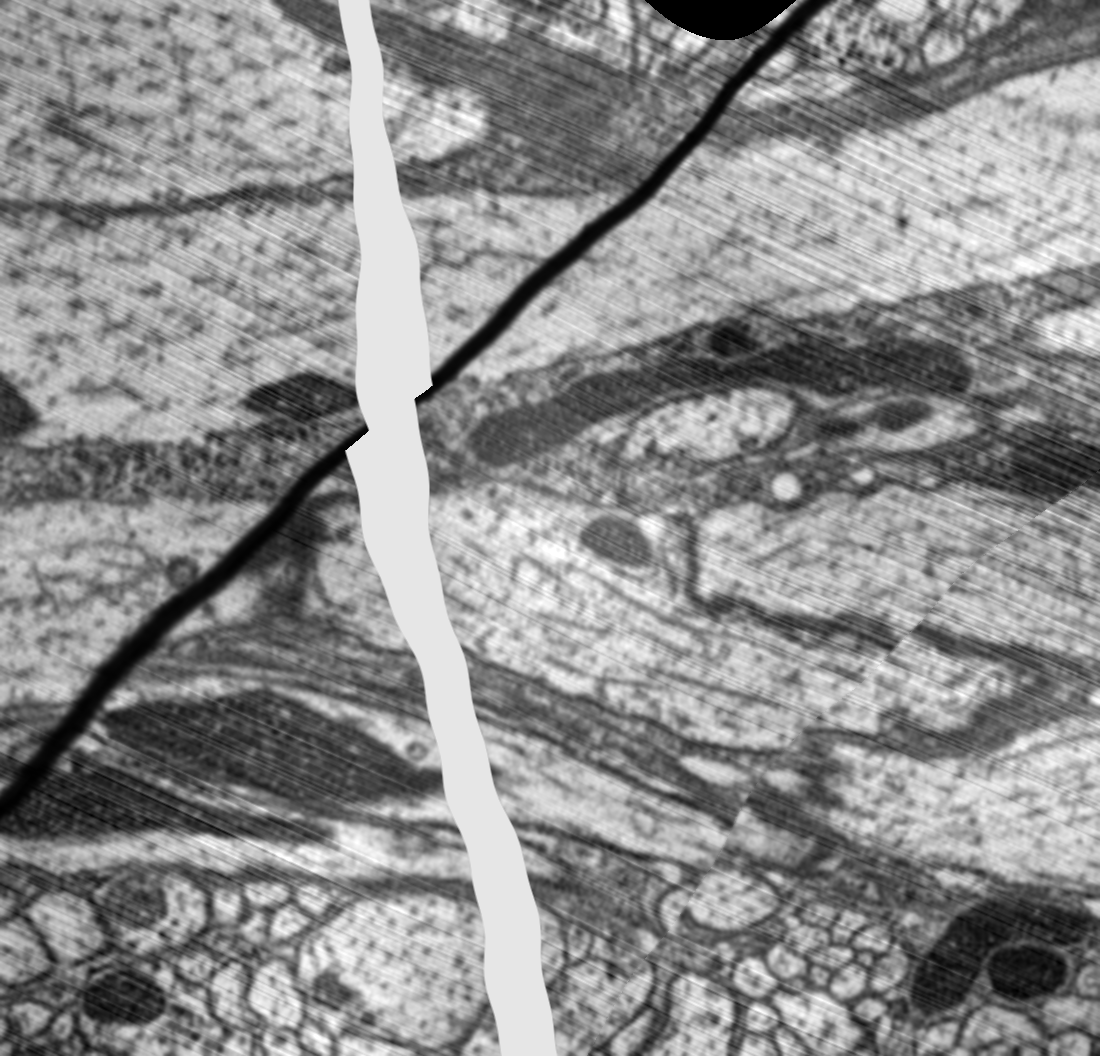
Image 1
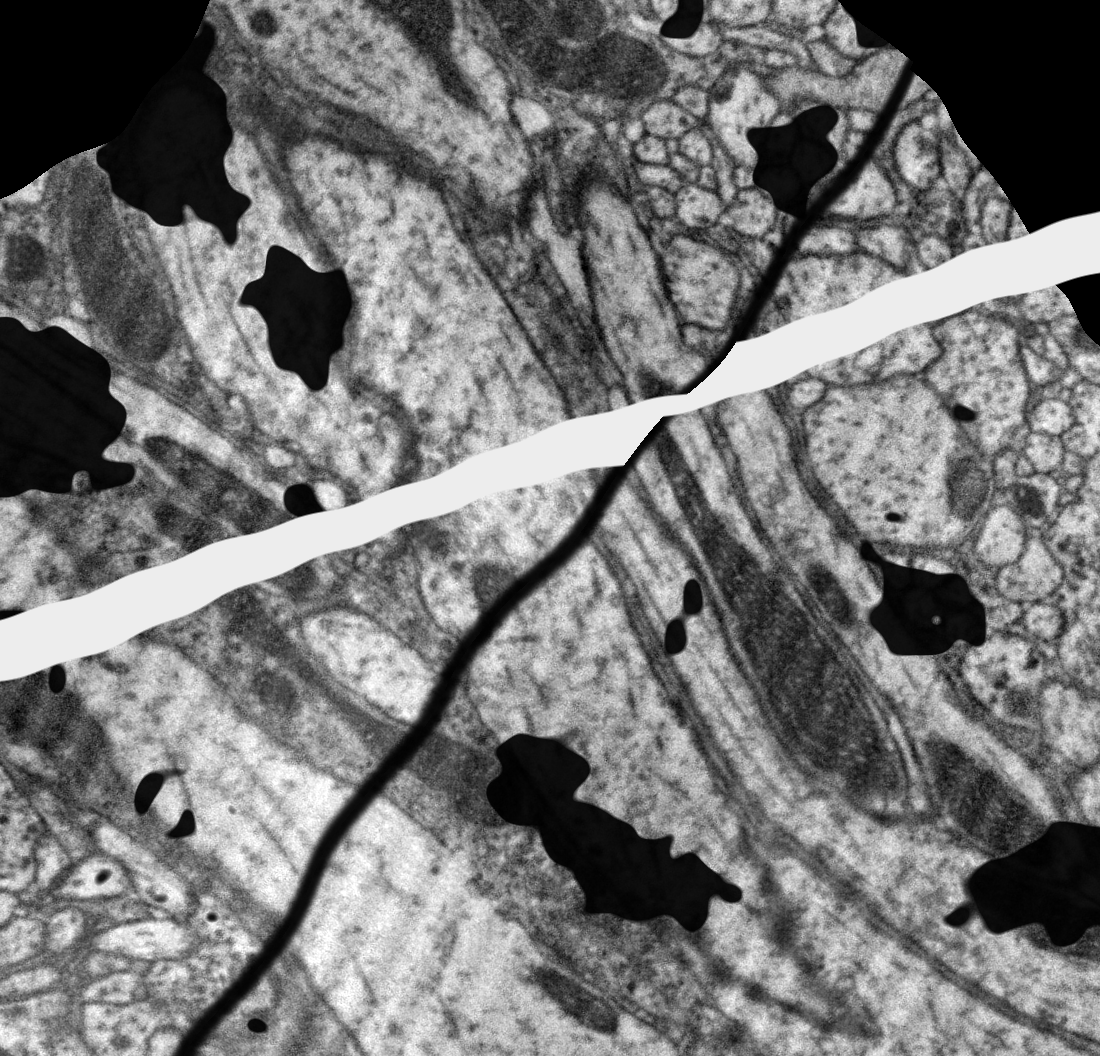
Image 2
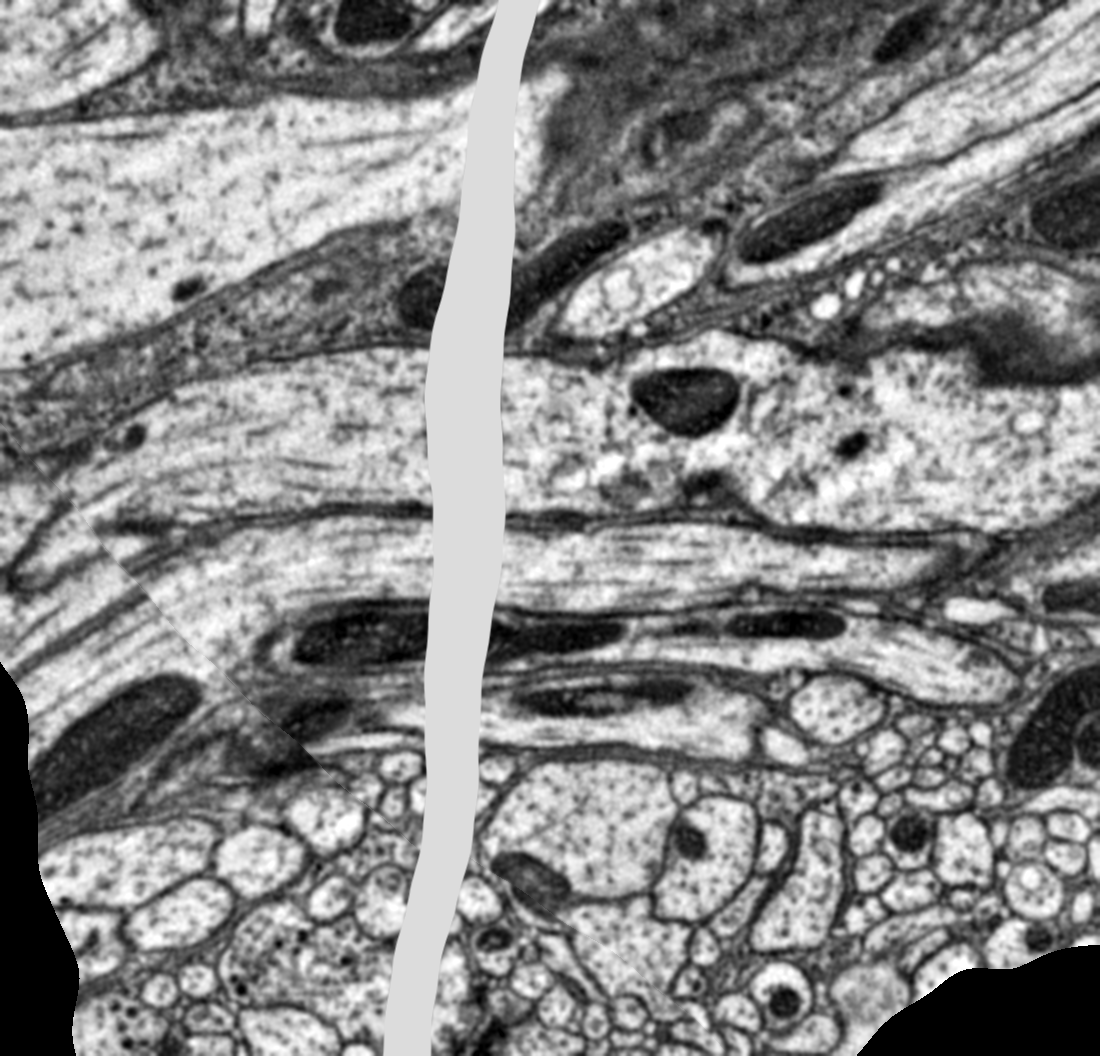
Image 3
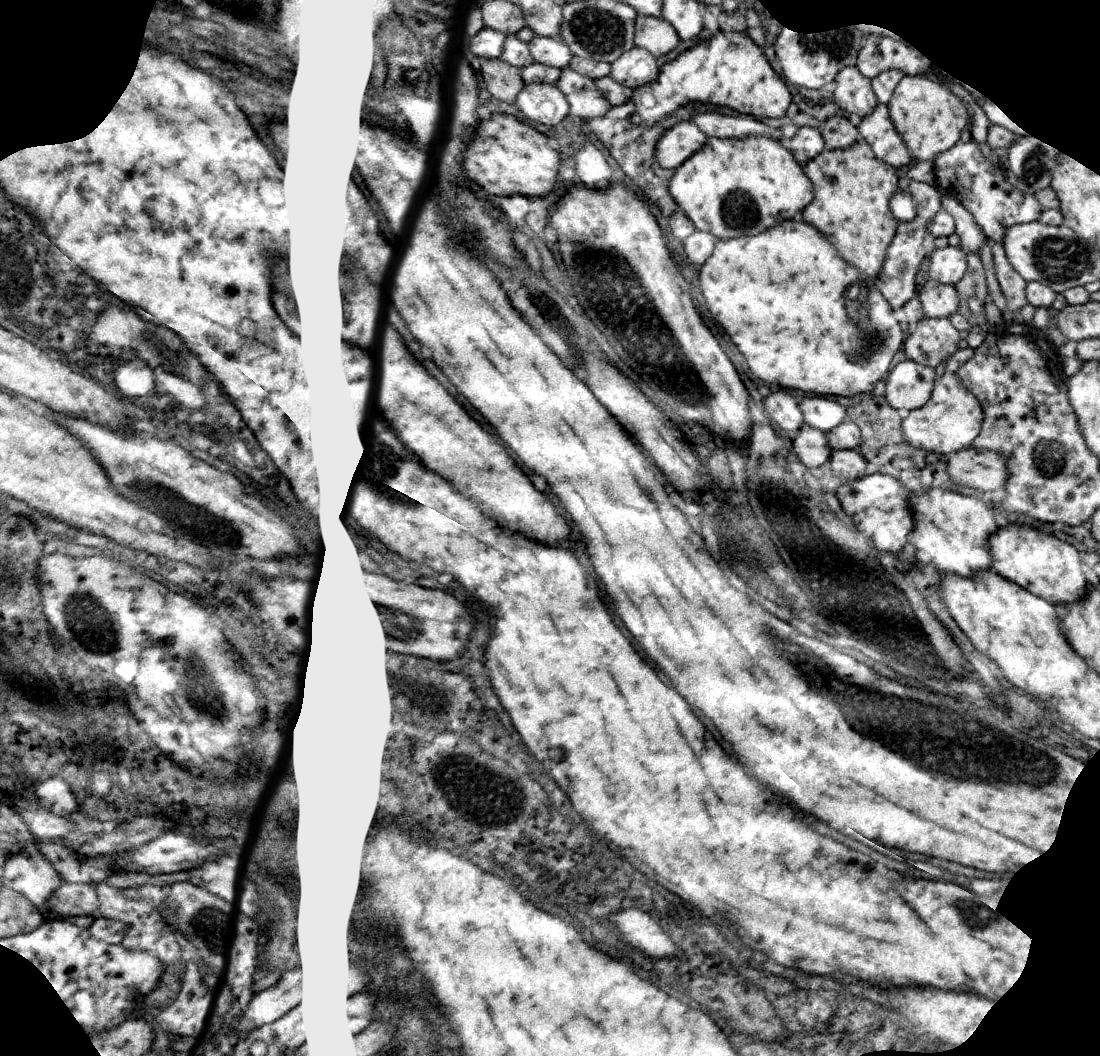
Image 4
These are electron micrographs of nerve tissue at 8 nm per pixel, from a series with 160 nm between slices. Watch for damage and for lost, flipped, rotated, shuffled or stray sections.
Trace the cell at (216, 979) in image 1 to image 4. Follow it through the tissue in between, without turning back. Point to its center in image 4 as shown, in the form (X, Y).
(948, 420)

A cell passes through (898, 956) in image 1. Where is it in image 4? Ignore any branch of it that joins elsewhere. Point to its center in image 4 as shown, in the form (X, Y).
(500, 14)

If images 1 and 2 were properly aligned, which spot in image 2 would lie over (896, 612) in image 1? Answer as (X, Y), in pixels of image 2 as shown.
(354, 355)

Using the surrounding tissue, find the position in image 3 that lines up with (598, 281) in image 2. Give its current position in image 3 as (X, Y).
(860, 630)

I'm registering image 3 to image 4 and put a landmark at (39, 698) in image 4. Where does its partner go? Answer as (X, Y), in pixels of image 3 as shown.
(689, 25)

